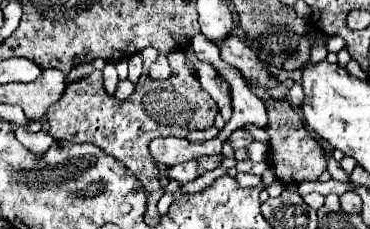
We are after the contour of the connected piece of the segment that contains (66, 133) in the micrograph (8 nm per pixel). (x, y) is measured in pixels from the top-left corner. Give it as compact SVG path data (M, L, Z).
M172 50L172 54L168 54L168 62L172 62L172 74L166 80L152 80L148 76L148 66L156 58L152 56L150 60L148 52L142 54L144 74L140 76L136 90L128 100L116 100L114 96L108 96L102 86L102 72L96 70L82 82L68 84L62 98L48 110L46 120L52 130L48 130L48 134L54 140L76 144L88 142L120 160L146 186L148 206L156 206L156 166L148 152L150 140L156 136L186 136L190 132L186 126L210 128L214 126L218 108L200 88L194 70L186 66L182 50Z

